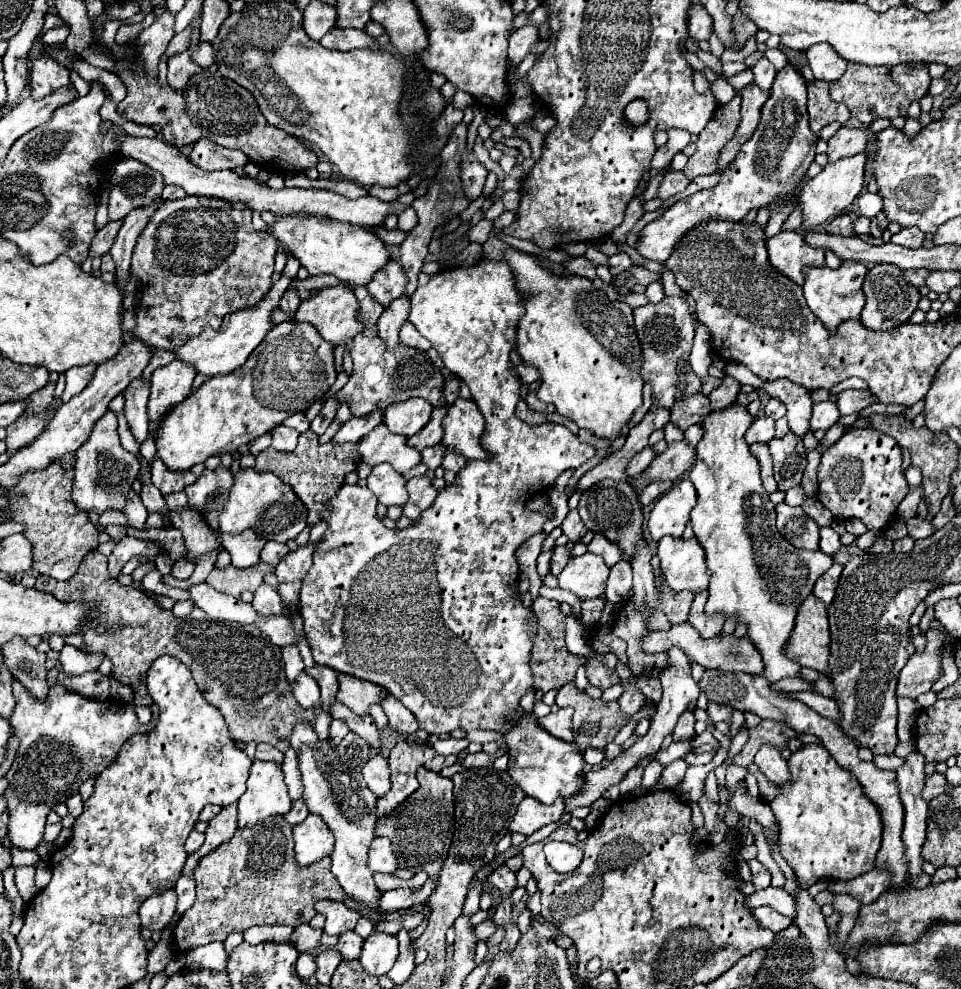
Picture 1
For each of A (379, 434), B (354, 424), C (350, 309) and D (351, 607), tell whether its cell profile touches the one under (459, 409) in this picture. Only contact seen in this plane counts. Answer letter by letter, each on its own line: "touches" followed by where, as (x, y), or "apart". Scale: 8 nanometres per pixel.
A: apart
B: apart
C: apart
D: touches (480, 435)

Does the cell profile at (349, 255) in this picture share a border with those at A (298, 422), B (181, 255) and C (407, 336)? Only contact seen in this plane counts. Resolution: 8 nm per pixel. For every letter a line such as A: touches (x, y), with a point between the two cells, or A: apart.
A: apart
B: touches (272, 236)
C: apart

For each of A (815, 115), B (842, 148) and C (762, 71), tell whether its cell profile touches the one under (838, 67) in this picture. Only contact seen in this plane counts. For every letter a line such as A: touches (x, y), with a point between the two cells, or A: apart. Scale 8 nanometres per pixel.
A: touches (823, 80)
B: apart
C: apart

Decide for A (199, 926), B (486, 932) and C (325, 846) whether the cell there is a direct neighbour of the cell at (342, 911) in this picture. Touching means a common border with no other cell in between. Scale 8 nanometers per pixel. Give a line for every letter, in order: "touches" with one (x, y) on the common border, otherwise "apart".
A: touches (325, 899)
B: apart
C: apart

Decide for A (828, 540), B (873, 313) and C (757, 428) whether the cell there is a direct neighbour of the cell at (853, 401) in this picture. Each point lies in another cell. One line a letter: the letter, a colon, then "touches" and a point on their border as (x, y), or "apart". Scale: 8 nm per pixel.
A: apart
B: apart
C: apart

